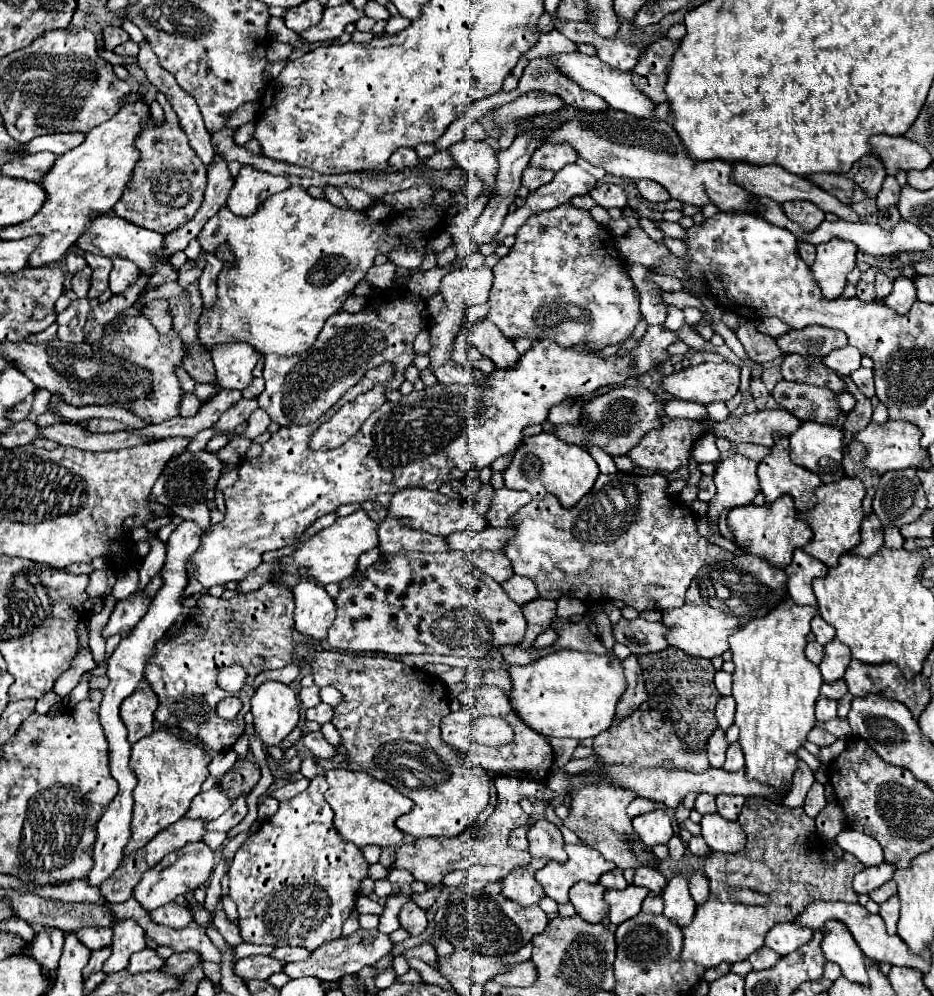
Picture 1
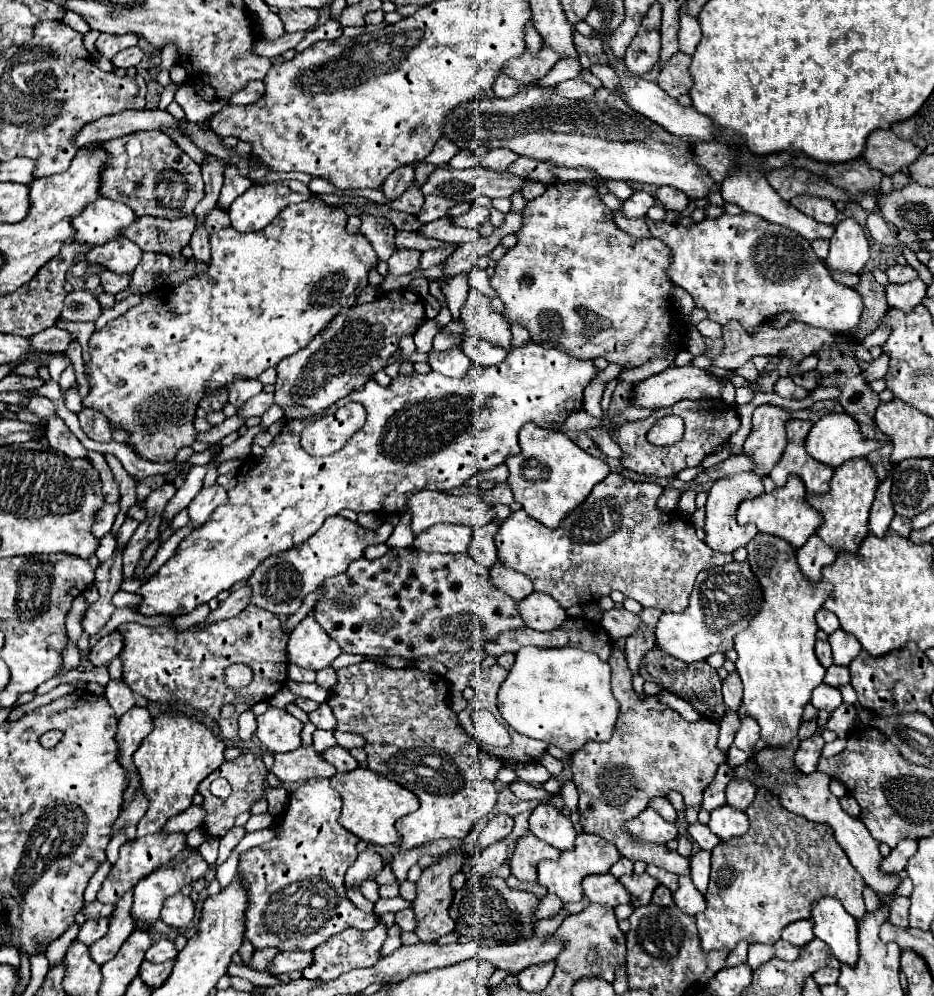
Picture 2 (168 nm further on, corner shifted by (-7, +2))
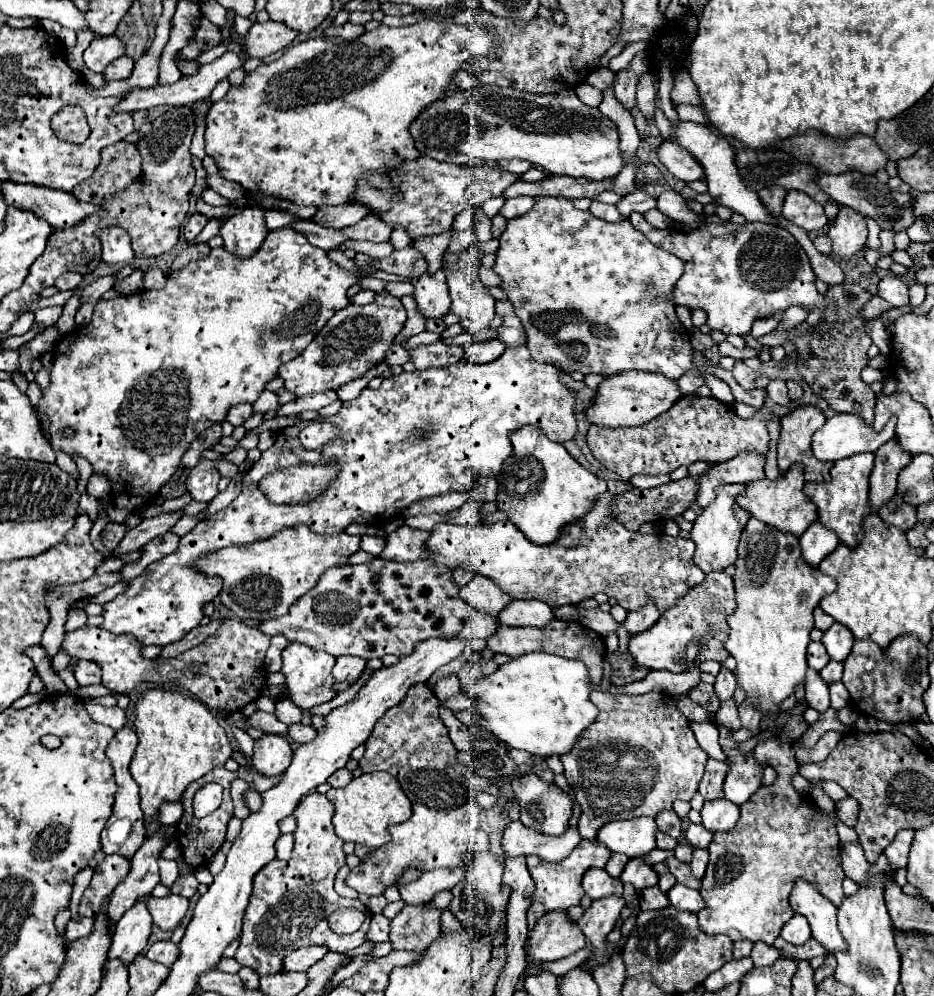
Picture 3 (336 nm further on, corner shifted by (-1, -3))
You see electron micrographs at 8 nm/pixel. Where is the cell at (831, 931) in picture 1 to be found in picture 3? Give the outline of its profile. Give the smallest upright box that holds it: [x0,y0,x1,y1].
[790,879,844,953]

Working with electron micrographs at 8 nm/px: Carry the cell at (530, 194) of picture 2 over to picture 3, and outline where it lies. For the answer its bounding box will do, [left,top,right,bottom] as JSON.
[500,197,534,219]

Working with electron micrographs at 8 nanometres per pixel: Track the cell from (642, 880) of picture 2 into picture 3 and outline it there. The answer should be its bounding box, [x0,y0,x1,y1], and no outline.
[620,857,658,891]

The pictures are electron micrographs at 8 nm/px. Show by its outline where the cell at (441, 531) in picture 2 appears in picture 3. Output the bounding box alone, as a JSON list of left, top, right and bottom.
[380,525,432,561]

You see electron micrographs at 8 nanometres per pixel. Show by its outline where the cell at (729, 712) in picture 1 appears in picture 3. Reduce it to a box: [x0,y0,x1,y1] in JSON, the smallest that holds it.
[714,669,736,701]

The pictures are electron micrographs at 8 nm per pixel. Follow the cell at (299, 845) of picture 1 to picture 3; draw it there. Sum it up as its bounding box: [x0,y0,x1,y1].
[234,791,370,975]

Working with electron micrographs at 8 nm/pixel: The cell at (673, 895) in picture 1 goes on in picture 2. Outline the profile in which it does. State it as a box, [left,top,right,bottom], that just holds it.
[672,876,706,916]

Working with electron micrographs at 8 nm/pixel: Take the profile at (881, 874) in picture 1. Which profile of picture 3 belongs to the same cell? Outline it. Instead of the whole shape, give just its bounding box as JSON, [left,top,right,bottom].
[884,829,914,871]

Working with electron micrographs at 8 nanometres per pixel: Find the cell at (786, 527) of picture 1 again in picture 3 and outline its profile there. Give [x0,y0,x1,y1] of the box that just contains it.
[736,465,818,537]

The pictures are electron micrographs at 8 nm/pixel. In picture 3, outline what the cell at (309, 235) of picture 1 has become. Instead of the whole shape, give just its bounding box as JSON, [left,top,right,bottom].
[36,227,358,511]

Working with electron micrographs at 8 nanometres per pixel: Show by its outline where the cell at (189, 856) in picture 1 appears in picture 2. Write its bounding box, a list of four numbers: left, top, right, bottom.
[132,852,208,932]

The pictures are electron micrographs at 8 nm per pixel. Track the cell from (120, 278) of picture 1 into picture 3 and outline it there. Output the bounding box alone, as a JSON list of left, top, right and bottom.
[100,227,134,265]

